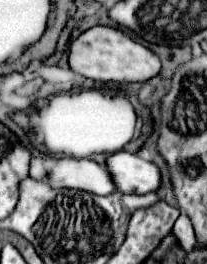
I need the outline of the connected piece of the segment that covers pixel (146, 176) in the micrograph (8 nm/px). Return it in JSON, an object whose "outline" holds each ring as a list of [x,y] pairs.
{"outline":[[[115,152],[105,160],[111,182],[121,194],[147,194],[159,188],[159,168],[129,152]]]}

